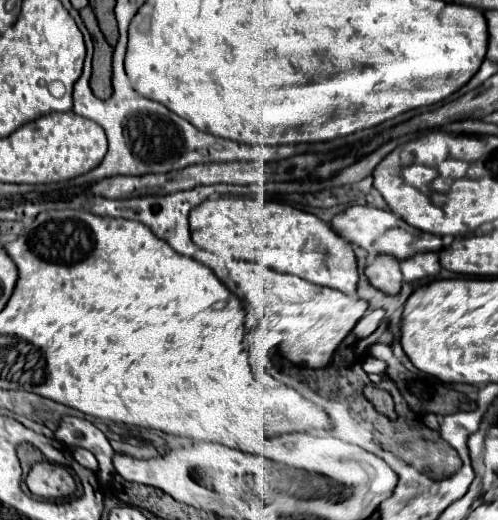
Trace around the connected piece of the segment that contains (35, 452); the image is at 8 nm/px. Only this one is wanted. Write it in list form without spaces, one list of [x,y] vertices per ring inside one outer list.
[[[23,443],[23,445],[19,445],[19,447],[17,447],[17,455],[19,455],[19,461],[21,461],[23,473],[27,473],[27,471],[31,469],[33,463],[45,459],[43,453],[41,453],[37,447],[33,447],[31,443]]]

